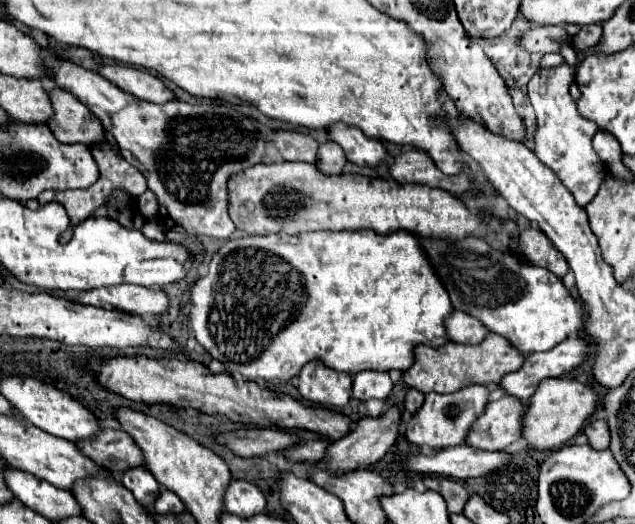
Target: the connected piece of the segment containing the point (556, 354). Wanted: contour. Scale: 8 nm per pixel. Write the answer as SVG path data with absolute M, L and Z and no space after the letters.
M570 336L568 340L560 342L560 346L548 350L548 352L536 352L536 354L528 354L524 358L524 366L516 372L510 372L502 378L500 386L528 402L528 398L532 398L532 390L536 390L536 386L550 376L562 376L574 368L578 368L590 354L592 344L580 336Z

